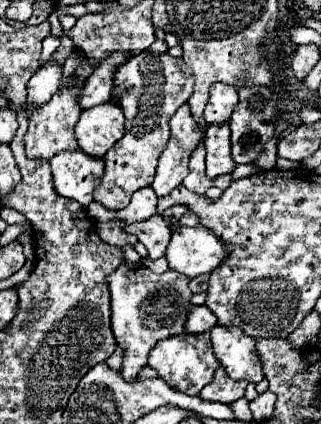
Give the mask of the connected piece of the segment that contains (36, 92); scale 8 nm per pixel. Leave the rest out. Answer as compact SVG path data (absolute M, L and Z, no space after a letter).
M47 61L43 67L35 71L35 75L27 83L29 103L45 103L51 99L53 91L57 91L63 75L63 65Z

